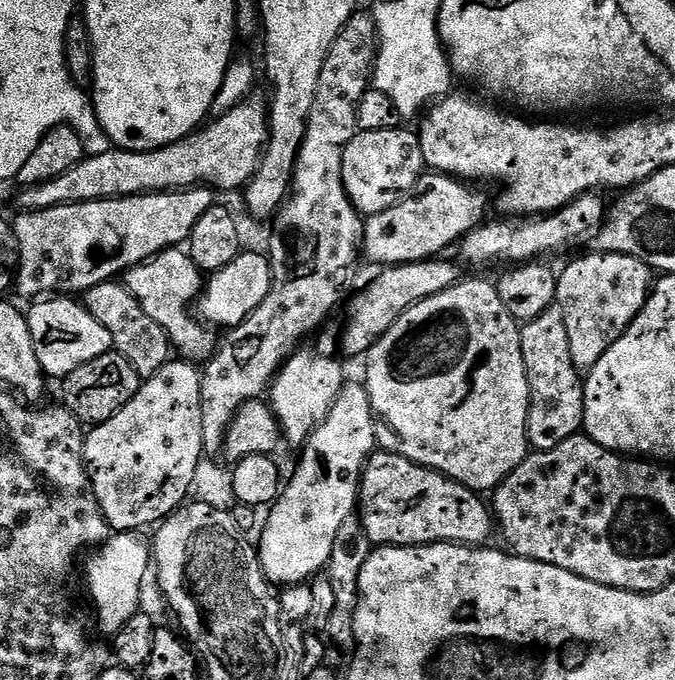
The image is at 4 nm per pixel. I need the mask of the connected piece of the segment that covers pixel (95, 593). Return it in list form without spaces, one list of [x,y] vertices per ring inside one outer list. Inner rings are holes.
[[[136,532],[113,535],[87,557],[88,592],[96,607],[96,620],[108,638],[115,637],[116,632],[122,630],[122,626],[126,626],[141,607],[140,591],[144,588],[144,579],[150,576],[150,544],[140,536],[143,535]]]

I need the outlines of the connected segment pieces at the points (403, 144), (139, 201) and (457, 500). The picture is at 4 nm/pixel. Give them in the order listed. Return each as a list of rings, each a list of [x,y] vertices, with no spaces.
[[[406,128],[357,131],[356,137],[346,146],[342,158],[342,182],[352,205],[365,217],[394,206],[421,183],[426,165],[420,138],[415,131],[407,132]]]
[[[201,186],[175,192],[147,192],[144,196],[122,196],[119,200],[63,204],[41,212],[20,212],[17,220],[14,220],[18,257],[14,292],[20,296],[36,296],[32,298],[83,294],[102,282],[116,280],[121,274],[146,263],[167,248],[187,245],[194,226],[198,226],[198,218],[214,207],[212,196],[213,189]]]
[[[377,450],[368,459],[364,474],[360,478],[358,519],[374,546],[393,548],[414,548],[421,544],[467,544],[484,546],[494,536],[494,516],[481,493],[456,483],[448,476],[423,468],[400,455],[399,451]]]

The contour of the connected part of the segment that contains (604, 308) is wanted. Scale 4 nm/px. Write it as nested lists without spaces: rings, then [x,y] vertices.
[[[593,251],[592,256],[580,256],[577,260],[572,260],[565,266],[564,272],[559,273],[556,282],[556,304],[562,310],[562,318],[566,322],[566,334],[570,337],[570,358],[574,358],[574,366],[581,370],[590,370],[598,362],[598,358],[602,358],[602,354],[606,354],[606,350],[610,350],[610,346],[614,346],[614,342],[618,342],[618,338],[622,338],[622,334],[634,322],[634,318],[640,311],[644,309],[644,303],[648,300],[648,293],[654,284],[654,272],[647,264],[643,264],[638,258],[633,256],[624,256],[620,252],[598,252]]]

